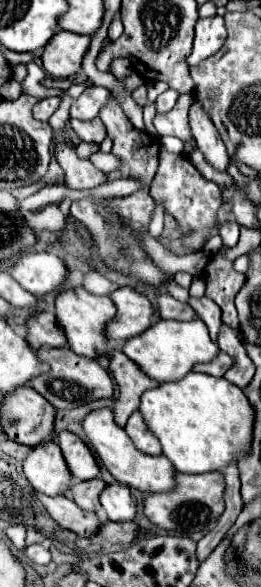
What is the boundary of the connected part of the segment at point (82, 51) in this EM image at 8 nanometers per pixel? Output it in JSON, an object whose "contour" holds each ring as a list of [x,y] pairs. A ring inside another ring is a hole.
{"contour":[[[59,30],[43,48],[43,68],[53,78],[75,76],[81,70],[81,62],[89,50],[89,44],[91,36]]]}

